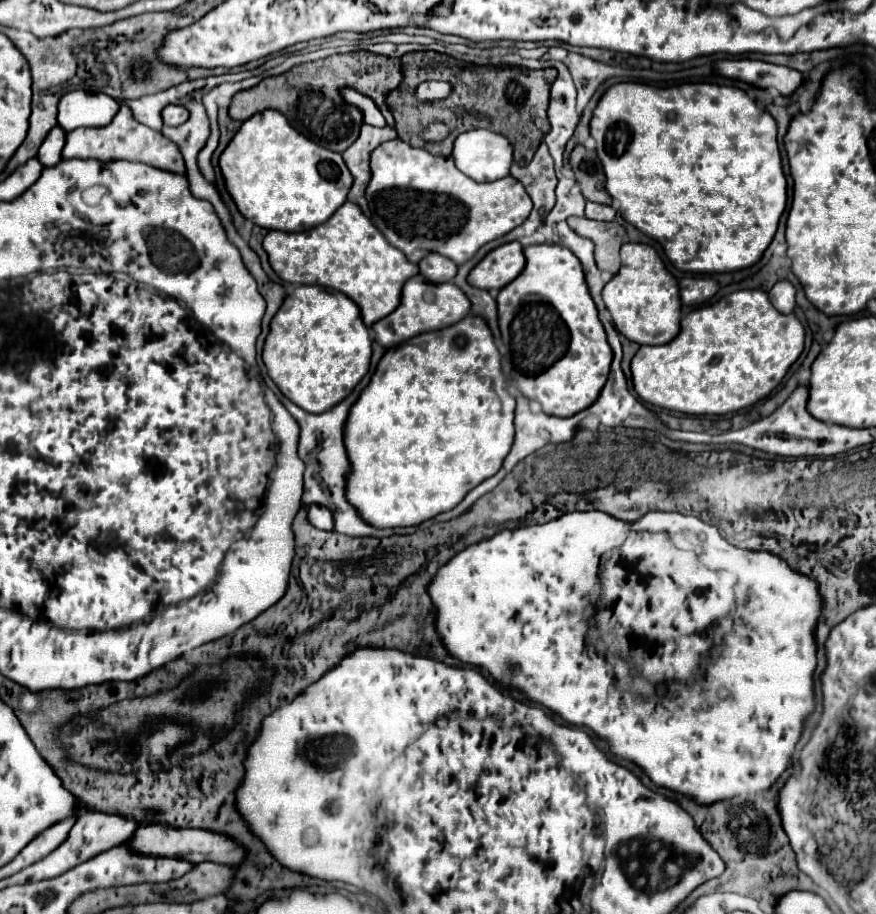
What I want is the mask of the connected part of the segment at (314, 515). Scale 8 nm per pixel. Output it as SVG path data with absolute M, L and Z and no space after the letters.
M311 504L307 508L307 520L319 528L319 530L333 530L333 516L327 508L323 506L317 506L317 504Z

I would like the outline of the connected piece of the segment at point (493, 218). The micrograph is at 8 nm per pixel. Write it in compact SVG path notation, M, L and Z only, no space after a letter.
M389 140L383 146L377 146L371 154L371 180L365 192L365 198L371 208L371 218L387 242L399 248L409 262L419 264L429 252L451 258L457 264L463 264L473 258L473 254L487 242L501 238L503 234L517 228L523 220L529 218L531 198L523 190L523 184L511 176L505 176L495 182L475 182L463 172L459 172L453 160L443 156L433 156L423 148L413 148L403 140Z

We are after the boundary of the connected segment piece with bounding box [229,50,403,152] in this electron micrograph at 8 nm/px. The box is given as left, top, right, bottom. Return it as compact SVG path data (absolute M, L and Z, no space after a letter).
M363 50L335 54L299 64L281 76L265 78L257 86L237 92L231 100L229 116L233 120L243 122L257 112L273 108L279 110L291 122L291 126L295 126L295 130L311 138L315 144L329 148L333 152L345 152L357 140L357 132L361 126L361 112L341 98L339 88L351 86L361 94L375 98L375 104L385 104L385 96L393 88L397 88L401 78L403 76L399 58L379 56Z

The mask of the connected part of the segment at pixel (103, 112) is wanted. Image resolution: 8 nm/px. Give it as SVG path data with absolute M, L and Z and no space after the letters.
M75 90L67 92L61 98L57 122L65 132L71 132L75 128L103 128L109 126L117 110L119 102L115 102L107 94Z

